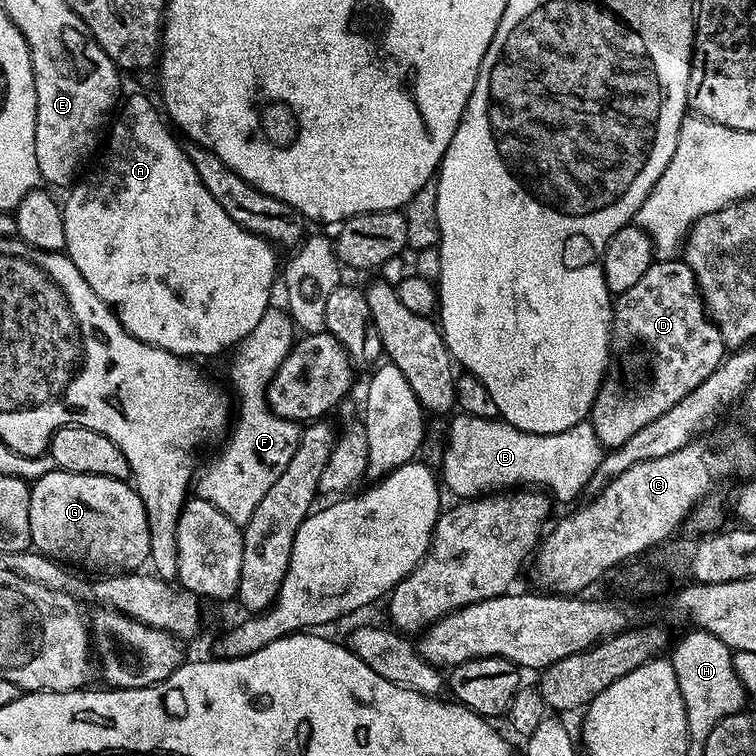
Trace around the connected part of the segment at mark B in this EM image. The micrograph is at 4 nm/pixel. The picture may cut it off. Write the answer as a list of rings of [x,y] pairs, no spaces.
[[[461,412],[455,416],[441,453],[440,480],[457,499],[475,499],[492,486],[514,486],[522,481],[550,488],[557,503],[570,502],[581,497],[586,483],[601,465],[604,447],[598,442],[591,421],[576,423],[558,434],[542,435],[518,430],[500,418]]]

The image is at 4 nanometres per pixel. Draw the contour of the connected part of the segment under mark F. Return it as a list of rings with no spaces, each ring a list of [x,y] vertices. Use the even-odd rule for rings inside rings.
[[[270,306],[234,352],[232,384],[236,387],[234,400],[238,402],[238,414],[234,416],[236,433],[227,437],[228,452],[217,458],[216,469],[209,474],[203,495],[241,528],[253,517],[266,490],[274,486],[298,448],[301,425],[277,415],[269,408],[267,400],[268,384],[295,341],[296,327],[291,316],[283,309]]]

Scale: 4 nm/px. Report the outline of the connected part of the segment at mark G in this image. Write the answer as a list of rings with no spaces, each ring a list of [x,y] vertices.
[[[47,472],[31,481],[30,538],[32,548],[65,565],[97,568],[100,574],[135,573],[149,563],[150,526],[142,498],[131,483],[85,472]]]

